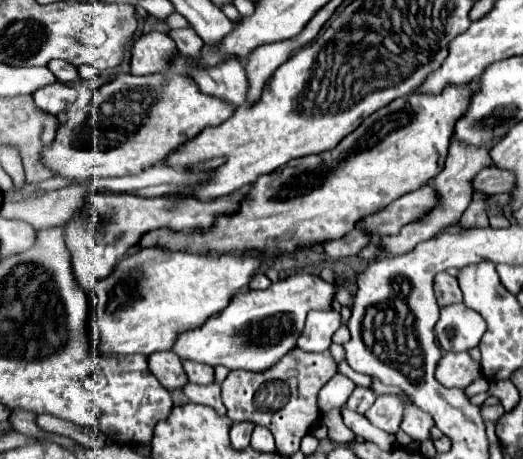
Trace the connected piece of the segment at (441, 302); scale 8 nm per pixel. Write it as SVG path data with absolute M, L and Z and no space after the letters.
M440 272L434 278L434 296L440 308L462 302L462 290L458 286L458 280L450 276L448 272Z

